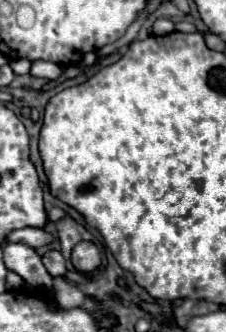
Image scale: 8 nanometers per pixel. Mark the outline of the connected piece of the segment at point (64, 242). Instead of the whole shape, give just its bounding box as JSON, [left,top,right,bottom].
[55,216,91,262]

